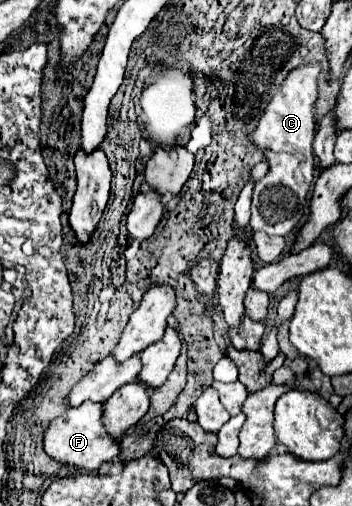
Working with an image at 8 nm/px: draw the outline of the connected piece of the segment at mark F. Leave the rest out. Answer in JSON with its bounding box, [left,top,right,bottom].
[42,402,120,472]

